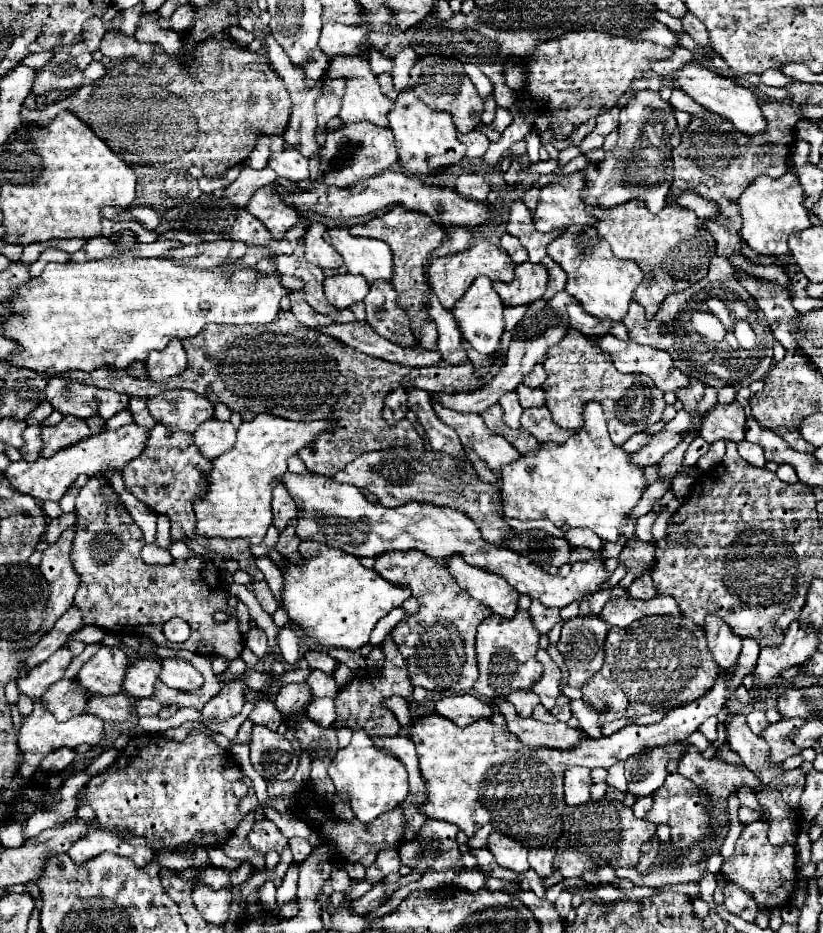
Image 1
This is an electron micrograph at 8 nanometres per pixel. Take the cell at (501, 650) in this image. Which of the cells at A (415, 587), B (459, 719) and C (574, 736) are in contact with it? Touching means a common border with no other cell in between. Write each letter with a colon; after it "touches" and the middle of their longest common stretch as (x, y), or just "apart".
A: touches (475, 650)
B: touches (480, 697)
C: touches (497, 697)

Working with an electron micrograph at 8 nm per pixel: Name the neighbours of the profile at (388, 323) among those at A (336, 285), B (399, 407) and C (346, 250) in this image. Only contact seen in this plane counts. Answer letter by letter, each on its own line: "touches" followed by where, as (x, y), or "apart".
A: touches (367, 293)
B: apart
C: touches (380, 280)

